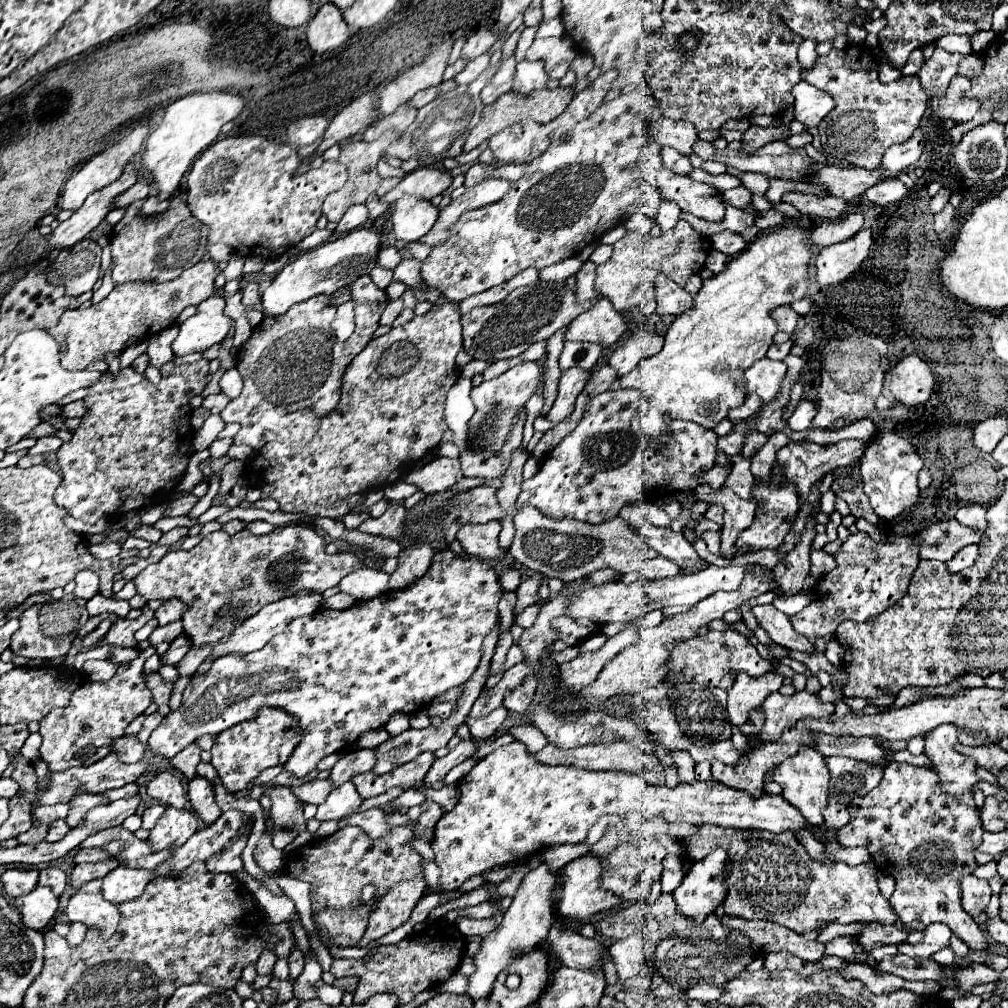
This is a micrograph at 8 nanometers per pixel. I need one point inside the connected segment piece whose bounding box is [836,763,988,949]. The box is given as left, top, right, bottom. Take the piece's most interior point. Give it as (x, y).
(922, 837)

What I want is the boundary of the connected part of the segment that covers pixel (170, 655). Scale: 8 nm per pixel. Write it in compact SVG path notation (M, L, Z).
M176 637L172 643L170 643L170 647L168 647L168 651L160 657L160 661L162 661L162 665L176 665L186 653L188 653L188 649L190 649L190 645L186 645L186 637Z

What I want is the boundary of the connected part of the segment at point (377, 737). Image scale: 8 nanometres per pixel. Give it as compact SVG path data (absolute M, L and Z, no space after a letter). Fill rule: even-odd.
M386 729L366 731L366 733L356 741L356 747L358 747L358 749L374 749L374 747L380 745L382 741L386 741L386 737L390 737L390 735L386 733Z

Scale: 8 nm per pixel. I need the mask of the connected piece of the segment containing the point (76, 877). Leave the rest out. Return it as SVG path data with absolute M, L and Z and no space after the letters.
M98 861L98 863L76 865L74 871L72 871L72 875L70 875L70 883L72 883L74 889L80 889L84 883L88 883L92 879L102 879L116 865L118 865L118 861Z

